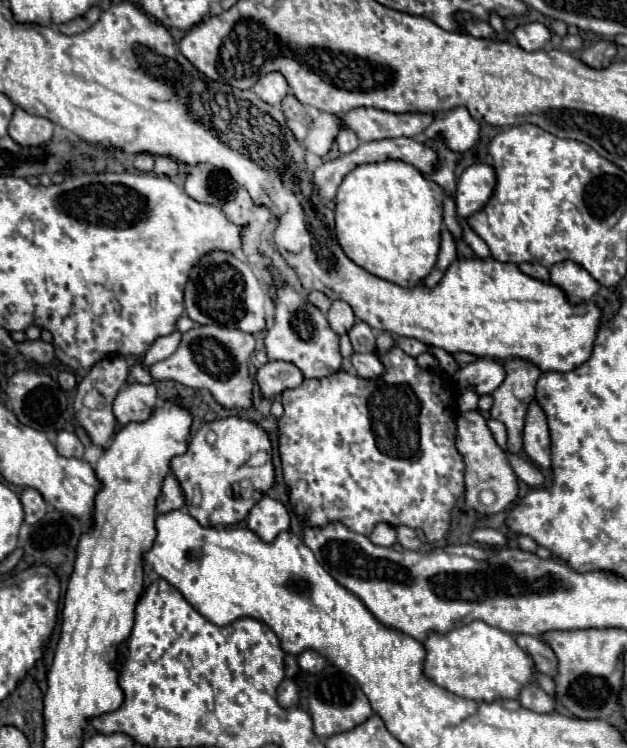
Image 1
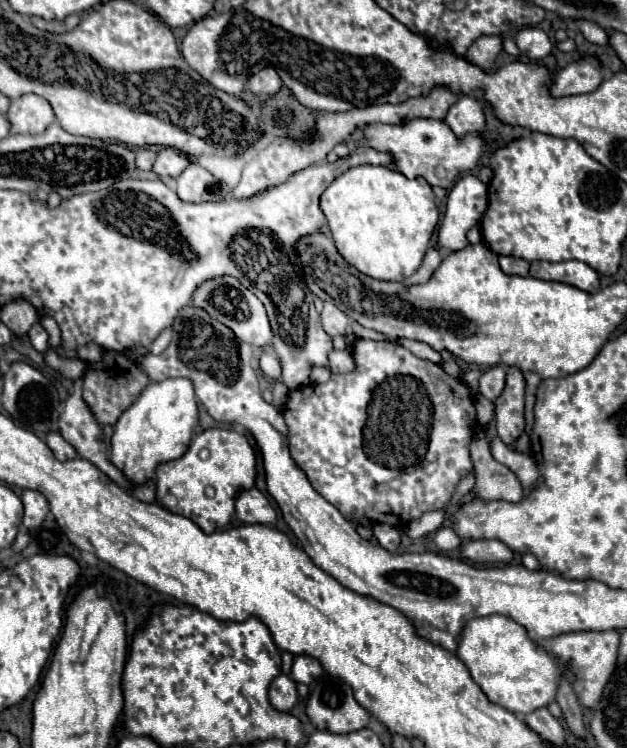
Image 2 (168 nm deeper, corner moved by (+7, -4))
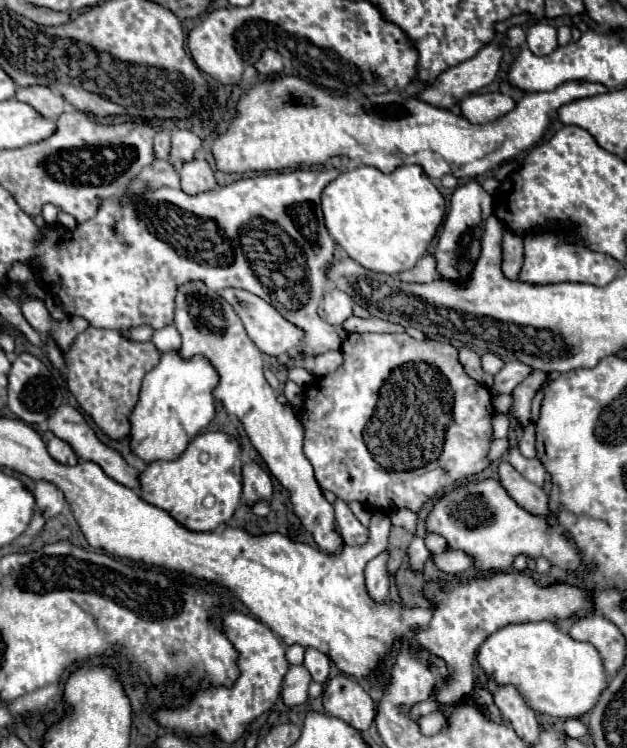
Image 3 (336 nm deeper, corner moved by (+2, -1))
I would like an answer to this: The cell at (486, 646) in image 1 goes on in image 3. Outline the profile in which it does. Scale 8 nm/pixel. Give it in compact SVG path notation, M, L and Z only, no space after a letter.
M552 621L510 623L494 631L480 645L476 661L494 683L514 685L530 709L560 719L588 713L608 683L596 647L574 641Z

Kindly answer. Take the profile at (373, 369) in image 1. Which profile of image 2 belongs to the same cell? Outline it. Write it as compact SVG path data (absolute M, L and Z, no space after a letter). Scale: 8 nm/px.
M333 350L329 354L329 364L327 368L333 372L333 374L345 374L345 372L351 372L355 368L355 362L353 362L353 356L349 350Z

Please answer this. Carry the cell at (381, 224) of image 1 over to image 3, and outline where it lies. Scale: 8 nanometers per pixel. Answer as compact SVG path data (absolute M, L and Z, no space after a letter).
M362 165L326 185L322 211L330 235L350 259L370 271L394 275L412 269L426 253L444 219L446 203L418 165L404 165L392 173Z

